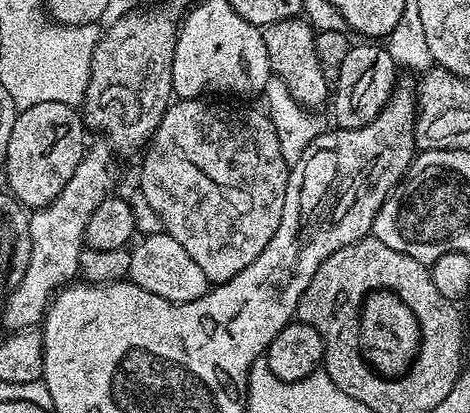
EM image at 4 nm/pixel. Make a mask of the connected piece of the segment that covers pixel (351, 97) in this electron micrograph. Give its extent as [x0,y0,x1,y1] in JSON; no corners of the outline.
[331,41,398,131]

